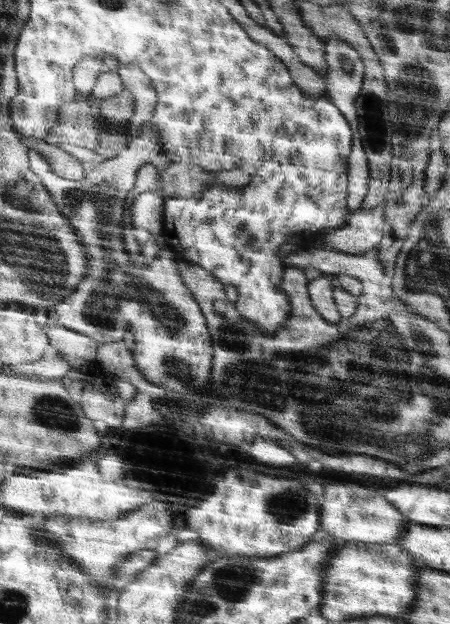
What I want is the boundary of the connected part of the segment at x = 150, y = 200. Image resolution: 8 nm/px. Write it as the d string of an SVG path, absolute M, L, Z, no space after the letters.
M143 192L134 200L134 220L137 227L151 232L163 232L166 225L165 198L156 192Z

